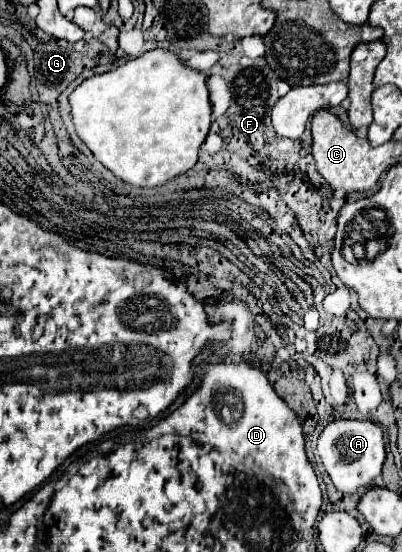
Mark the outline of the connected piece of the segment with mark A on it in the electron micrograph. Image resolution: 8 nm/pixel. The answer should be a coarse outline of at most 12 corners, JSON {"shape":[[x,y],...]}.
{"shape":[[334,420],[318,454],[342,494],[372,486],[386,460],[382,428]]}

